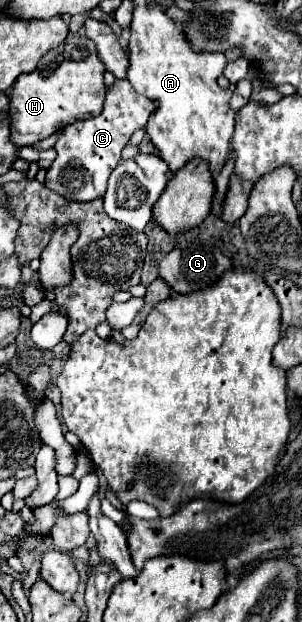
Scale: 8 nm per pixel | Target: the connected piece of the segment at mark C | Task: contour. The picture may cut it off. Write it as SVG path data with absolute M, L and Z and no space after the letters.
M115 81L115 85L107 91L101 115L67 125L67 129L63 129L63 133L55 141L53 147L57 151L57 157L47 169L45 187L57 191L69 201L91 201L103 197L107 189L107 179L117 167L123 147L137 129L147 127L147 119L151 113L153 103L139 95L129 85L129 81Z

